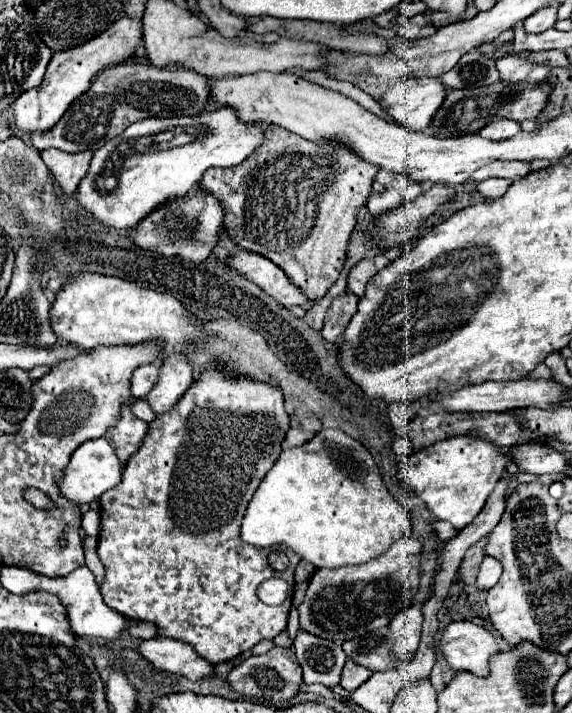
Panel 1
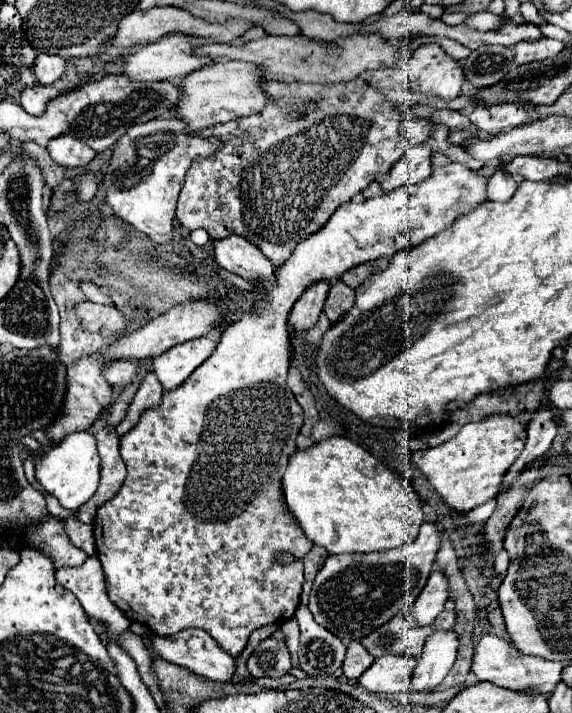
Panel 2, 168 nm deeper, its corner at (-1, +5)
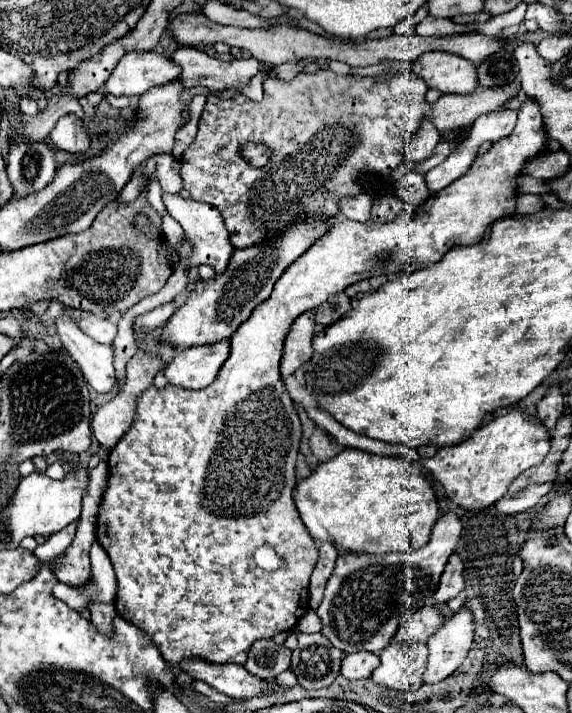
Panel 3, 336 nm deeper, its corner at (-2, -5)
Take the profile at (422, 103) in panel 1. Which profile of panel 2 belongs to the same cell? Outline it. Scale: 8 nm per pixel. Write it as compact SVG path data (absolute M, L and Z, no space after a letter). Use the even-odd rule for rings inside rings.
M436 43L420 45L408 57L406 65L412 65L408 87L416 95L432 91L442 99L454 99L460 95L466 81L460 63L446 55L446 51Z

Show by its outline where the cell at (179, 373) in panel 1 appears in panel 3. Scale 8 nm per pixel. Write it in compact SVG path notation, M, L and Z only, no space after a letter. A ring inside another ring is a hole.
M227 339L213 345L183 349L165 367L163 375L175 387L203 389L215 381L219 367L227 359L227 353L229 353Z

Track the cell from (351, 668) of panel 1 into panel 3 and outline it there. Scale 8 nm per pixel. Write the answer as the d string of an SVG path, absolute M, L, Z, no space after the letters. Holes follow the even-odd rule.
M349 653L343 657L341 675L349 681L369 679L377 667L379 667L379 657L375 653Z

